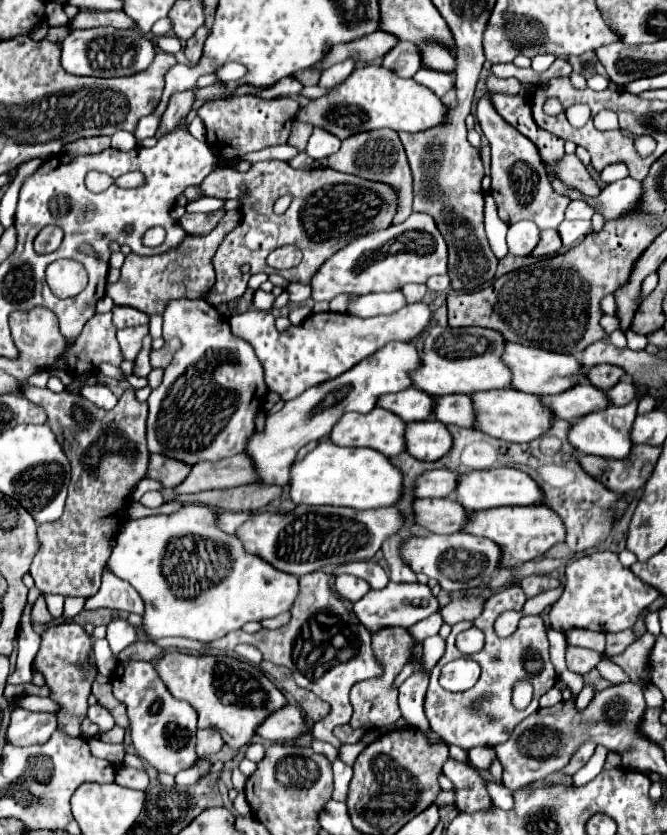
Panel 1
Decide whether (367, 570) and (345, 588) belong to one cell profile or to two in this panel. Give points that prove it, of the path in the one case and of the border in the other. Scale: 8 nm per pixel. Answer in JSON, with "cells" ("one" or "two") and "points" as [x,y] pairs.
{"cells":"two","points":[[335,576],[343,574],[354,574],[356,577],[365,579],[370,584],[371,588]]}

